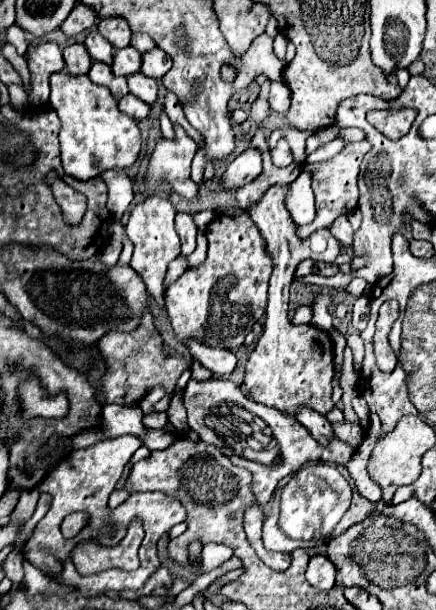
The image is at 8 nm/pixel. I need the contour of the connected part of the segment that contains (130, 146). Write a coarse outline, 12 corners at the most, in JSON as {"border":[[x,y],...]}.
{"border":[[52,75],[66,175],[126,169],[142,149],[132,117],[86,75]]}

